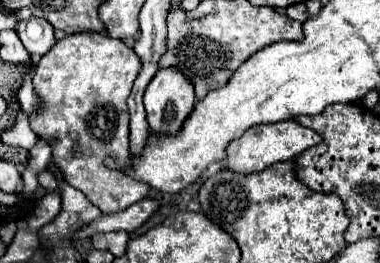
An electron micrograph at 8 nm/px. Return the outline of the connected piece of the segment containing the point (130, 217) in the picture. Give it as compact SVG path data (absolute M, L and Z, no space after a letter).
M145 198L145 200L129 206L123 212L117 212L117 214L111 214L111 216L101 214L101 218L97 218L91 226L83 228L77 234L77 238L87 238L87 236L91 236L95 232L113 232L113 230L133 232L139 226L143 226L157 210L159 210L159 202L151 200L151 198Z

